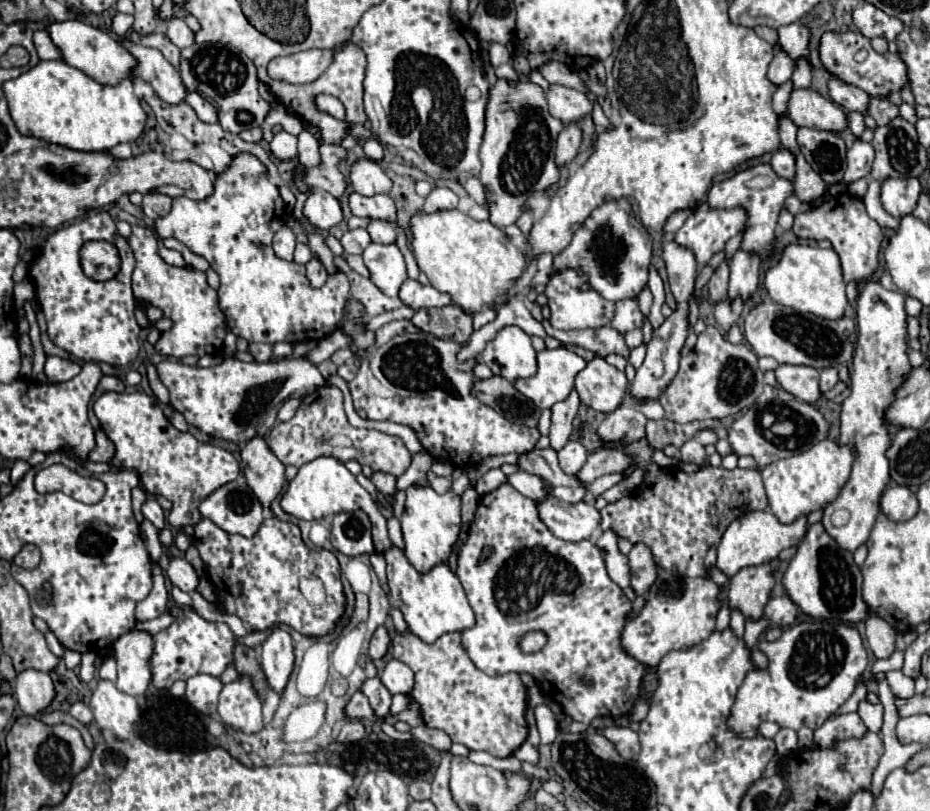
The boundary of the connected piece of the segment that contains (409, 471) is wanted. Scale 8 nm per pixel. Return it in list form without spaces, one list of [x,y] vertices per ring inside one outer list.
[[[426,450],[412,454],[412,462],[410,462],[410,466],[406,468],[406,472],[404,472],[402,476],[398,476],[396,488],[398,488],[398,490],[406,490],[410,484],[422,482],[422,480],[426,478],[426,472],[430,470],[432,462],[434,462],[434,458],[432,458]]]

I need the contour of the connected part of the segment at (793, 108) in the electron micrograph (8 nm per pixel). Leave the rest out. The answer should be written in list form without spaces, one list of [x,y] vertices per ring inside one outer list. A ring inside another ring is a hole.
[[[810,88],[792,90],[784,118],[792,120],[796,126],[830,132],[842,132],[848,124],[846,114],[838,104],[830,102]]]

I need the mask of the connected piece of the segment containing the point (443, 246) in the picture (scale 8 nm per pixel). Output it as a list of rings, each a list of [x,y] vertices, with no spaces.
[[[456,208],[414,214],[410,230],[418,268],[436,290],[450,294],[452,302],[470,314],[482,306],[496,308],[502,304],[526,268],[524,254],[506,238],[504,230],[496,228],[490,220],[478,222]]]

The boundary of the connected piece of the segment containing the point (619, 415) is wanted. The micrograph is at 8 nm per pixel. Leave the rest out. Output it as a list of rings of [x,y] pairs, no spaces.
[[[620,404],[614,412],[606,414],[604,422],[598,428],[598,434],[602,438],[602,442],[632,442],[634,438],[644,438],[646,436],[646,422],[648,418],[626,406]]]

